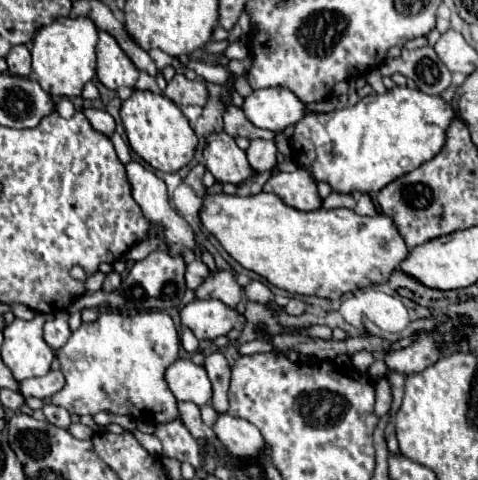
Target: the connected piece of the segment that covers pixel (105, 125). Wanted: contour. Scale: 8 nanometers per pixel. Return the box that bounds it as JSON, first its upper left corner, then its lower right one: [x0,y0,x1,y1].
[84,109,116,137]

